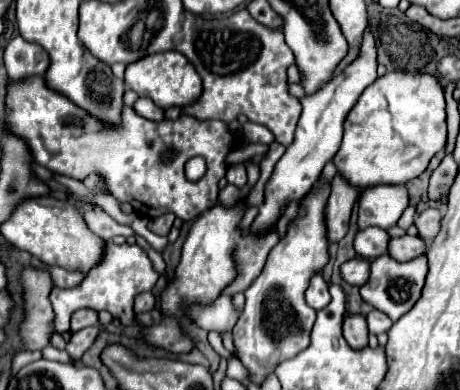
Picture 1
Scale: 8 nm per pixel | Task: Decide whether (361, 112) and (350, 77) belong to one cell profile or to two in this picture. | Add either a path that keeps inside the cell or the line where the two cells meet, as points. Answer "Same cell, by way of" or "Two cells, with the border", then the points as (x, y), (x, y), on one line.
Two cells, with the border (331, 161), (333, 154), (336, 154), (341, 145), (346, 115), (352, 110), (364, 89), (371, 85), (377, 77)

